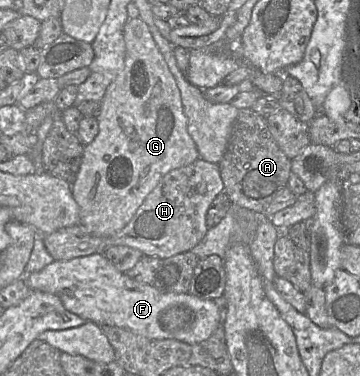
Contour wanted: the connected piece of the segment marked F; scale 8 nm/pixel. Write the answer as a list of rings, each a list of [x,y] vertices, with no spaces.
[[[102,253],[54,261],[42,270],[25,274],[22,278],[31,290],[56,295],[67,311],[86,321],[99,326],[124,328],[149,339],[175,339],[188,344],[198,344],[208,339],[216,328],[223,324],[223,312],[215,300],[200,299],[190,293],[163,293],[152,284],[140,283],[119,272]]]

